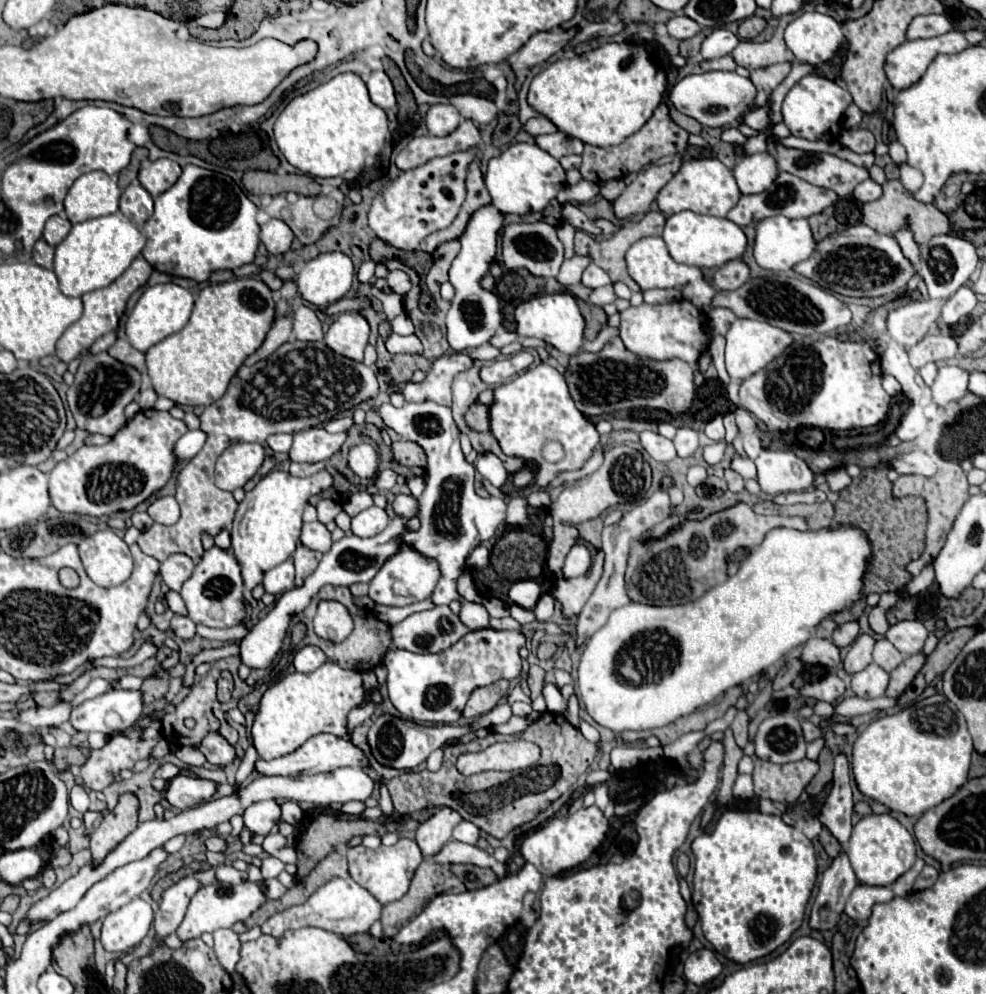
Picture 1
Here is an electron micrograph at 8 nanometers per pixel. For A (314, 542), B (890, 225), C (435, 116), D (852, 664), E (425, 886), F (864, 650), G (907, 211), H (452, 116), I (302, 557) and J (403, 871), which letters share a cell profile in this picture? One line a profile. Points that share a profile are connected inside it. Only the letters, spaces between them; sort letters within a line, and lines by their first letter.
A
B G
C H
D F
E
I
J

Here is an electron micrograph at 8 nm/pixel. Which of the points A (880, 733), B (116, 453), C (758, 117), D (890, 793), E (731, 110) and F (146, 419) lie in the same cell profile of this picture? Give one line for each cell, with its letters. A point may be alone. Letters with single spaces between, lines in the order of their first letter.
A D
B F
C
E

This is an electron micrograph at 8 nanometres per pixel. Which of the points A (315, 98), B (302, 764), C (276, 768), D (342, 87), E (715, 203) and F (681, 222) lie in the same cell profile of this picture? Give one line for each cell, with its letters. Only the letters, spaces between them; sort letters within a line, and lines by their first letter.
A D
B C
E
F

